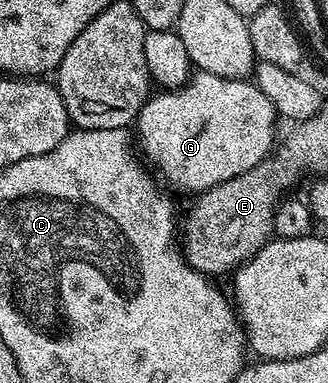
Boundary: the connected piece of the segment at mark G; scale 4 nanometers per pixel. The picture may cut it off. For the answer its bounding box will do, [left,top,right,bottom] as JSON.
[134,71,278,195]

